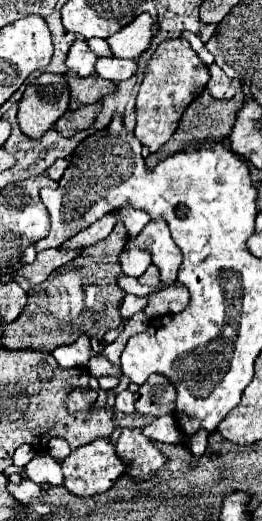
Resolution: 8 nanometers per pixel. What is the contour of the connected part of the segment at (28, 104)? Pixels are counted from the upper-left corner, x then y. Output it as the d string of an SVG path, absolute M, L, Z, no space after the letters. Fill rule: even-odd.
M41 74L33 78L19 100L17 122L25 136L41 138L69 106L67 78L61 74Z

